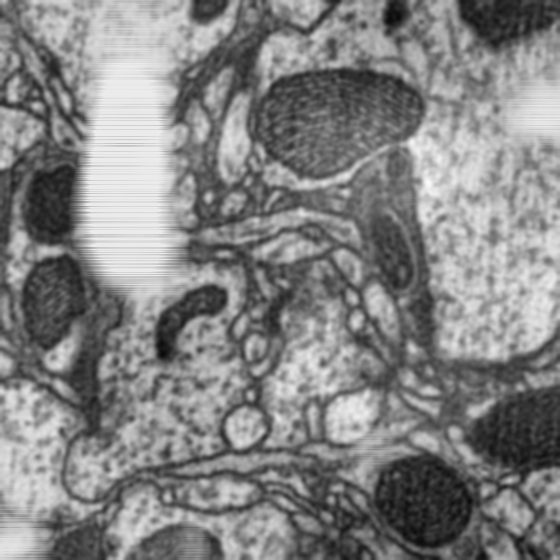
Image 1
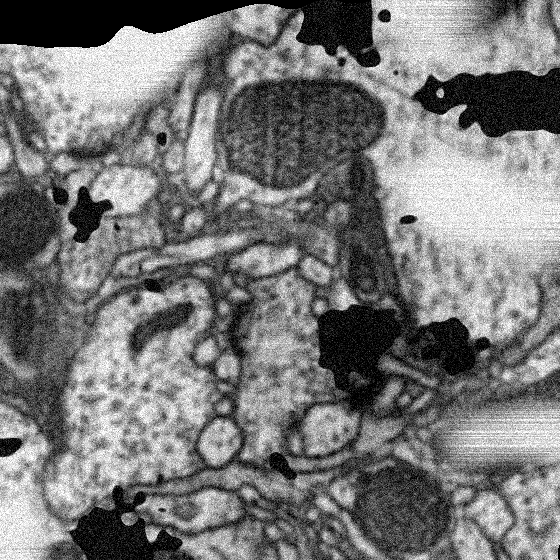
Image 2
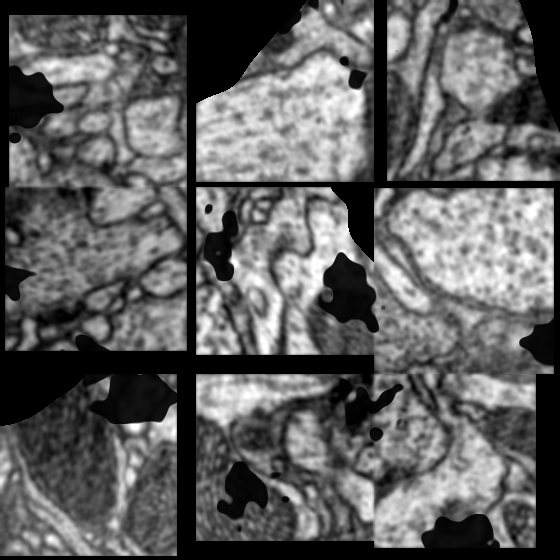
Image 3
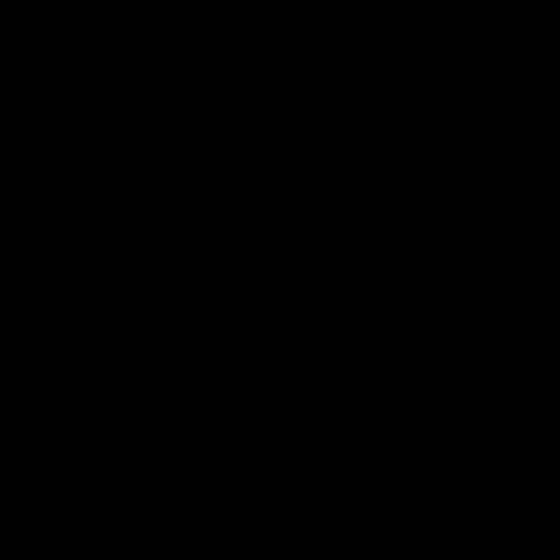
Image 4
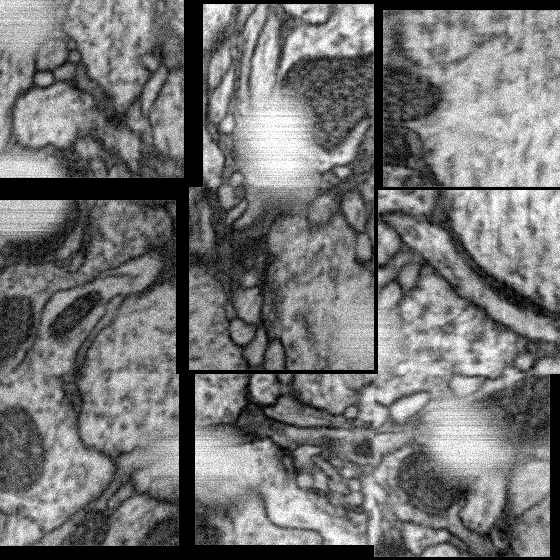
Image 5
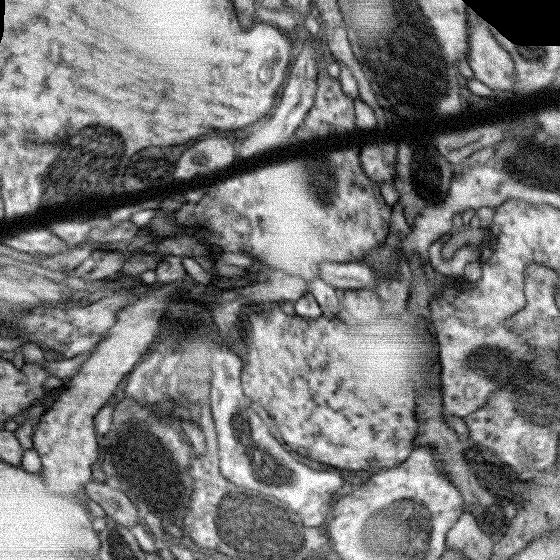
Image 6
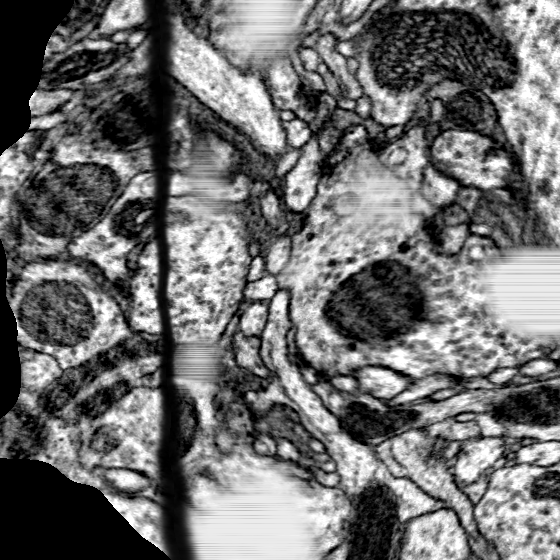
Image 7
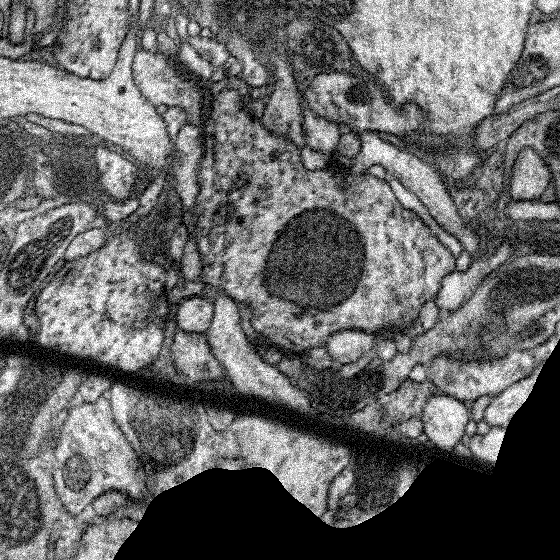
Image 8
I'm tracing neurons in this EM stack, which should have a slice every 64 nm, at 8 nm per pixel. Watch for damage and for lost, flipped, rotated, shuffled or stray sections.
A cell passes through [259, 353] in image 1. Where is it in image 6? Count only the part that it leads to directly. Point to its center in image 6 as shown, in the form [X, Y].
[340, 276]

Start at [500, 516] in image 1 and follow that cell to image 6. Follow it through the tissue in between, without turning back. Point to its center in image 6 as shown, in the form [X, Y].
[495, 68]

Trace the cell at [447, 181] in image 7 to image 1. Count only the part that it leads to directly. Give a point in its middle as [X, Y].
[380, 308]

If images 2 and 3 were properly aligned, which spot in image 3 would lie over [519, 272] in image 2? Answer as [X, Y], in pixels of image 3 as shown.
[295, 82]

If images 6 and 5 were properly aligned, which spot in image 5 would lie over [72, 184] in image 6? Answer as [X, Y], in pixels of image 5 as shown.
[362, 79]

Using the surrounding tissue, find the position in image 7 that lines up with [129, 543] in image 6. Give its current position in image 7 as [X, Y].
[93, 74]

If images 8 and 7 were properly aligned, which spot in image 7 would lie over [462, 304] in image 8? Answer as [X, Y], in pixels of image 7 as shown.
[543, 379]

